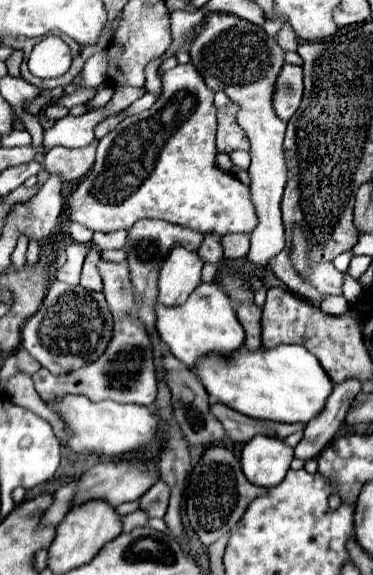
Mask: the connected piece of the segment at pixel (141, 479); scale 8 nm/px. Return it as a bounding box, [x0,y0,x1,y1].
[71,462,159,508]

